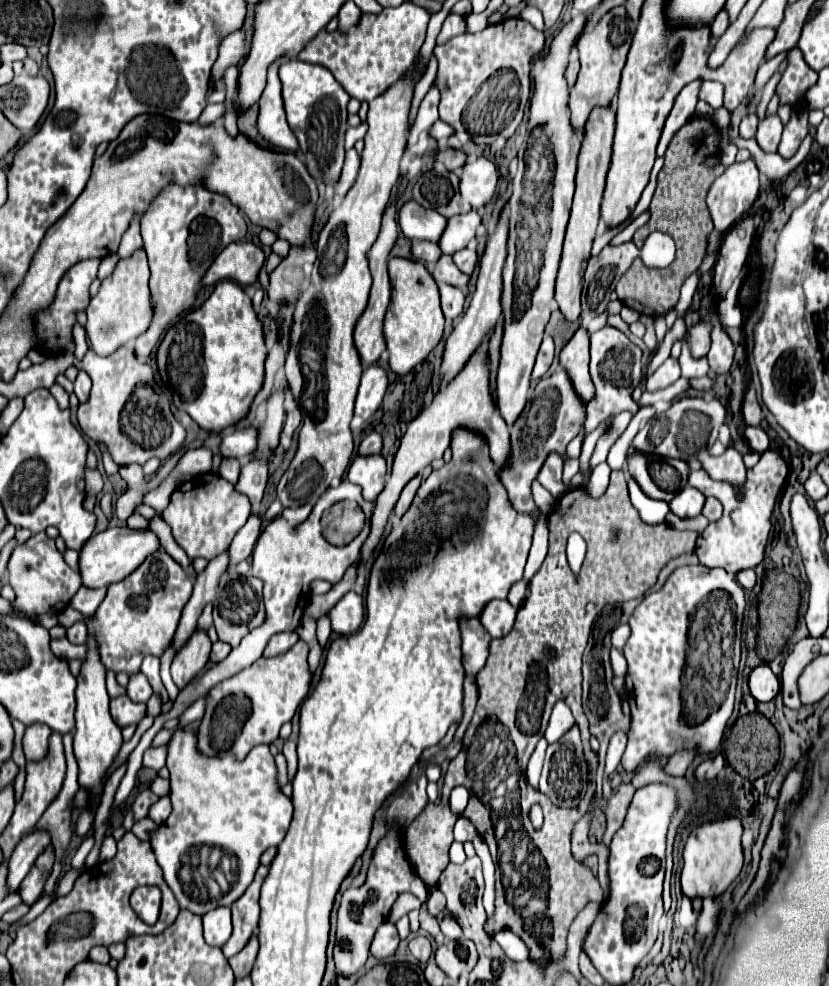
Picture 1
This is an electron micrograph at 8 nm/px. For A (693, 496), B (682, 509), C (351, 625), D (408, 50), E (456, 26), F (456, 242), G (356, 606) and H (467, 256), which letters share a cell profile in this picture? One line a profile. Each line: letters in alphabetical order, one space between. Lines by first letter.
A B
C G
D
E
F
H

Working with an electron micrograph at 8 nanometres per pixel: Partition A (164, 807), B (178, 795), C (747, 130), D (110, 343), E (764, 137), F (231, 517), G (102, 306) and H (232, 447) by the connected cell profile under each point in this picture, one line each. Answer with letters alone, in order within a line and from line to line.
A
B
C
D G
E
F
H

